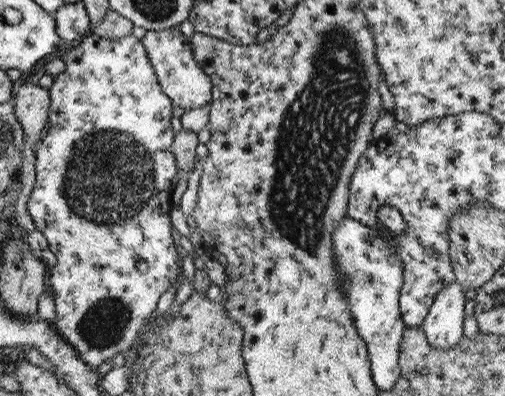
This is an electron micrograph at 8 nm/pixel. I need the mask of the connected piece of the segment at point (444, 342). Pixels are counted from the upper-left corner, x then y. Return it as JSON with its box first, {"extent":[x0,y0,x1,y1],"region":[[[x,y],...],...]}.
{"extent":[421,280,466,351],"region":[[[452,280],[432,300],[421,326],[427,343],[437,351],[449,349],[461,339],[466,301],[463,294],[458,282]]]}

